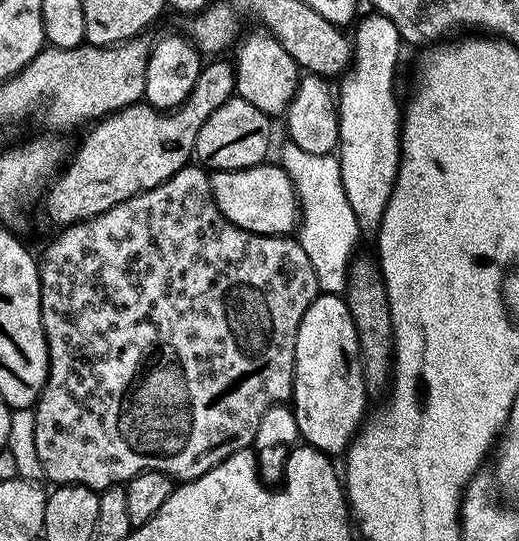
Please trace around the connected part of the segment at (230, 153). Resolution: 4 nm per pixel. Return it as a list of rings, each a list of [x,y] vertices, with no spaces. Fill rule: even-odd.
[[[233,96],[218,108],[218,112],[210,112],[210,120],[202,124],[202,132],[198,132],[195,161],[209,171],[245,170],[251,166],[261,165],[268,154],[268,145],[272,142],[272,122],[269,115],[258,112],[254,104]]]

